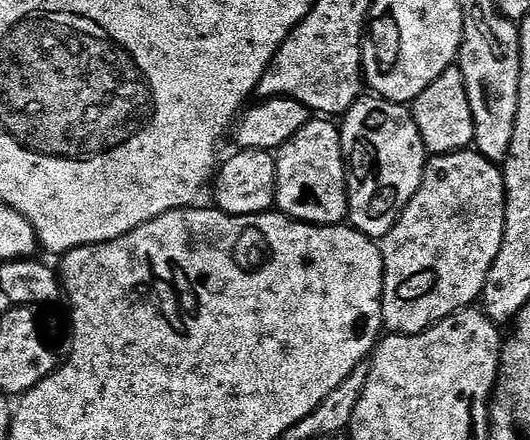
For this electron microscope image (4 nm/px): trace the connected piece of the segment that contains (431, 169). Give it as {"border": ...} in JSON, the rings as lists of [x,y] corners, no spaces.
{"border":[[[475,149],[431,156],[424,166],[418,193],[414,193],[394,229],[379,244],[380,254],[384,256],[382,317],[385,328],[394,335],[417,335],[454,312],[473,306],[484,291],[498,249],[502,249],[505,225],[504,173],[497,164]]]}

